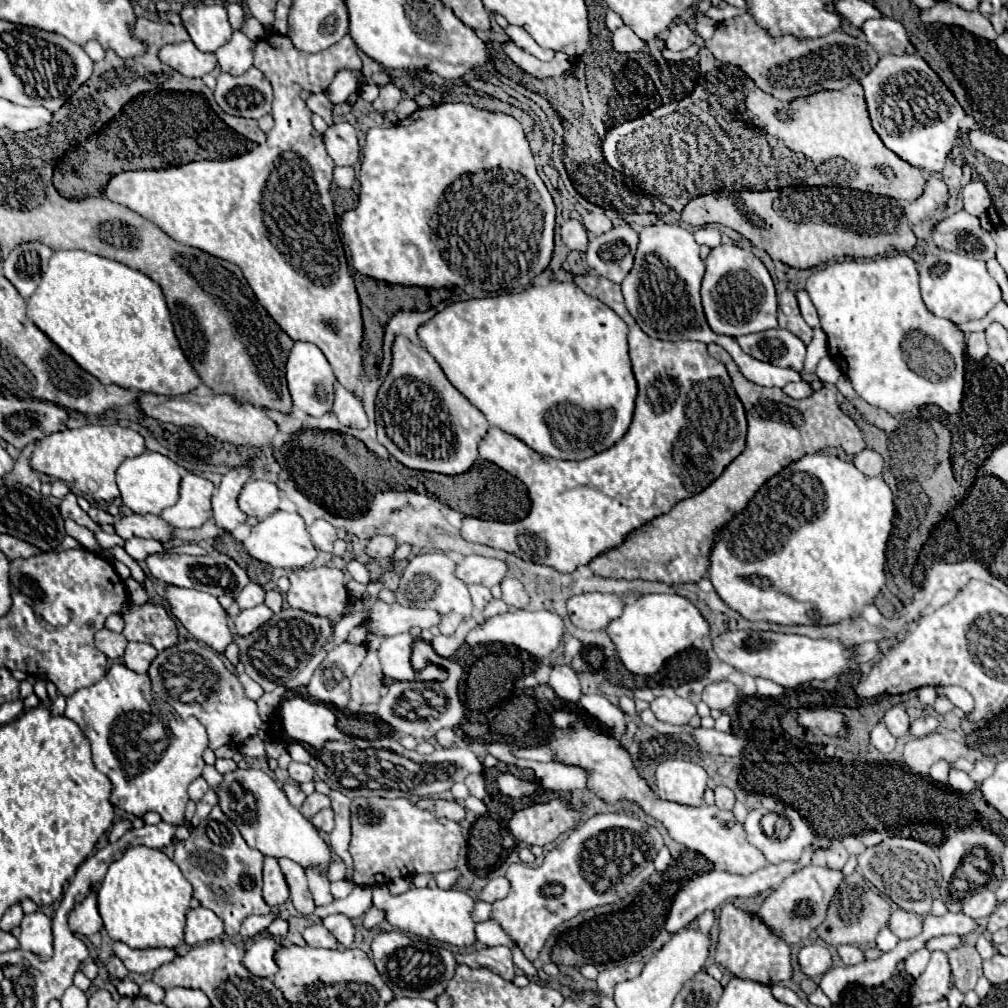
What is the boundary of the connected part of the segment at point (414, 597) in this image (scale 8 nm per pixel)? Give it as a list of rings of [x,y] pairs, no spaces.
[[[429,552],[429,554],[419,554],[415,556],[399,582],[397,588],[397,600],[403,606],[417,606],[417,608],[433,608],[437,610],[443,620],[439,630],[443,635],[452,635],[459,626],[463,618],[469,618],[473,614],[473,604],[471,596],[467,590],[467,584],[455,576],[455,560],[449,558],[445,552]]]

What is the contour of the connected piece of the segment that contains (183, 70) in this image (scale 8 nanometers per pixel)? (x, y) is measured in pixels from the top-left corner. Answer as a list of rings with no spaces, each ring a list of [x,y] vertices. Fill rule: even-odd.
[[[181,42],[181,44],[167,44],[159,50],[159,60],[177,70],[183,76],[201,78],[203,74],[209,74],[215,70],[217,60],[213,54],[199,52],[193,42]]]

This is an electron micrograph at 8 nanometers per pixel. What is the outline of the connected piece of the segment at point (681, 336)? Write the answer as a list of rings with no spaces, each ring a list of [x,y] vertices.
[[[655,224],[647,226],[639,234],[639,248],[635,254],[635,266],[621,282],[625,304],[629,314],[635,318],[639,328],[657,340],[695,340],[705,344],[717,344],[725,348],[737,362],[743,376],[759,386],[777,386],[783,388],[789,382],[799,382],[801,376],[795,370],[783,370],[767,362],[759,362],[753,356],[741,352],[739,344],[723,334],[717,334],[709,328],[703,306],[701,306],[701,280],[705,274],[705,262],[699,256],[699,244],[693,234],[677,224]]]

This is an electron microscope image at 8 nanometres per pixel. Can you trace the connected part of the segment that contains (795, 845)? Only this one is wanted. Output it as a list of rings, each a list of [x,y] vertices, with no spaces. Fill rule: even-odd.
[[[785,804],[785,814],[793,826],[791,836],[787,840],[773,840],[767,838],[757,822],[757,814],[765,814],[765,808],[759,810],[751,810],[747,820],[745,820],[745,830],[747,830],[747,838],[753,846],[757,846],[771,864],[779,864],[779,862],[797,862],[801,858],[801,854],[811,846],[813,842],[813,830],[807,826],[807,822],[801,818],[801,814]]]

